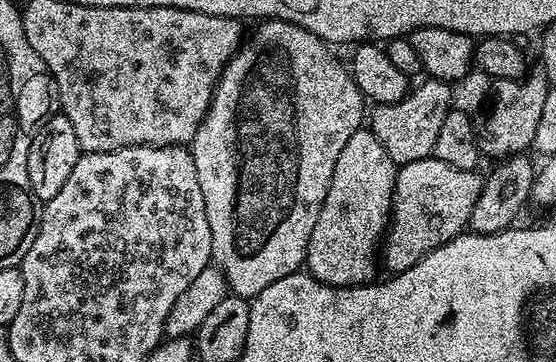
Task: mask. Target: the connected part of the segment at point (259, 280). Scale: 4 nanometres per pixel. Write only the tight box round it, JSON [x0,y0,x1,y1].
[190,18,366,300]

